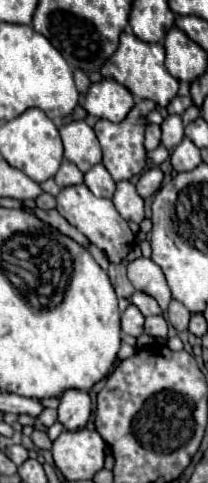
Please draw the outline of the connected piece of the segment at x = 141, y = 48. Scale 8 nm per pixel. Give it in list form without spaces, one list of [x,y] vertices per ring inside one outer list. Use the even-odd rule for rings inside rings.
[[[126,30],[120,36],[120,46],[116,54],[104,64],[102,76],[112,78],[122,86],[126,86],[138,100],[152,100],[154,104],[166,108],[178,94],[178,80],[170,76],[164,60],[166,60],[166,52],[162,44],[146,44]]]

